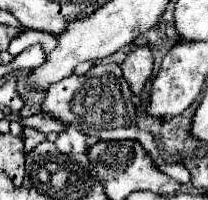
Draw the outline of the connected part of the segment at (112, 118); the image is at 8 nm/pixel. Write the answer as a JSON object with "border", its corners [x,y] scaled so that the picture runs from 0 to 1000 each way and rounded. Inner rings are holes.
{"border":[[[471,315],[452,325],[413,375],[337,375],[260,425],[231,435],[221,495],[202,515],[202,575],[250,585],[269,605],[298,605],[317,625],[356,625],[413,675],[413,705],[442,725],[462,705],[500,695],[654,695],[673,705],[731,795],[750,805],[755,840],[784,865],[846,895],[870,920],[918,905],[918,875],[899,840],[865,815],[813,820],[769,790],[760,725],[740,715],[740,685],[712,655],[683,655],[654,635],[654,525],[635,525],[635,465],[625,435],[587,375],[577,325],[558,315]]]}

